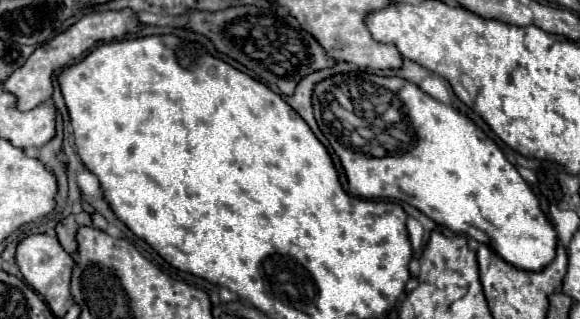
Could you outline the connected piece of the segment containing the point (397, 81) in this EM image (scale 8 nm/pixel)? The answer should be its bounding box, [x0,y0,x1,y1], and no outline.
[313,72,557,272]

